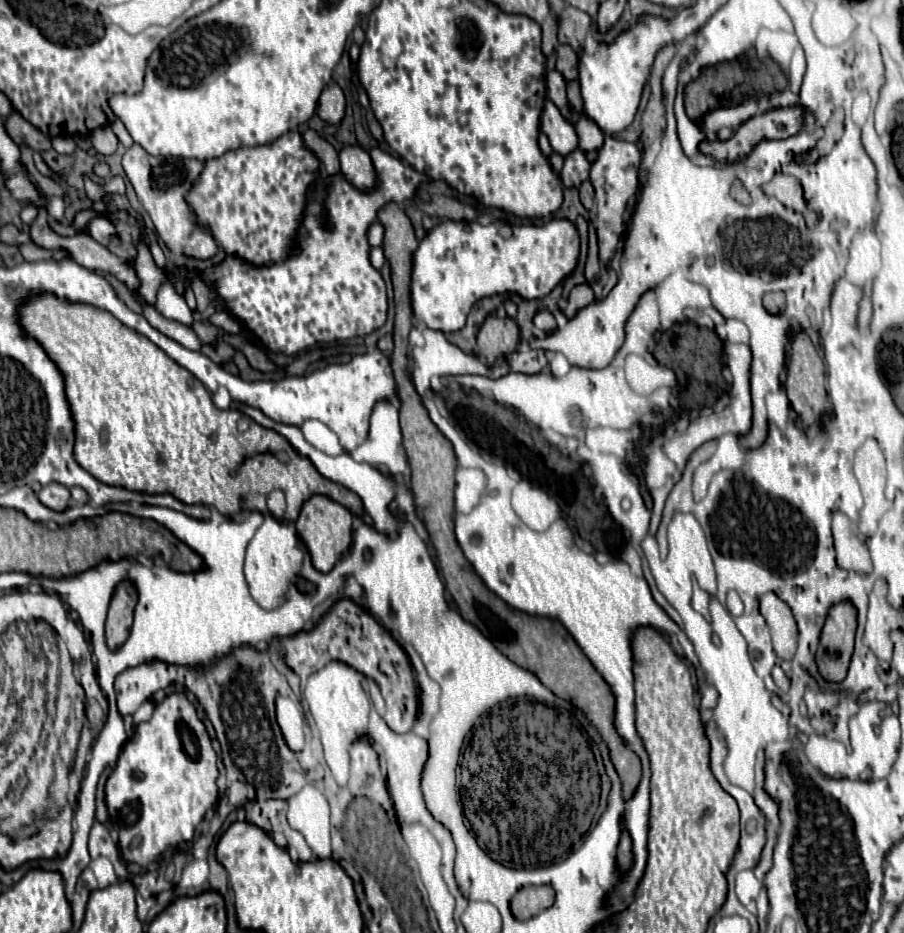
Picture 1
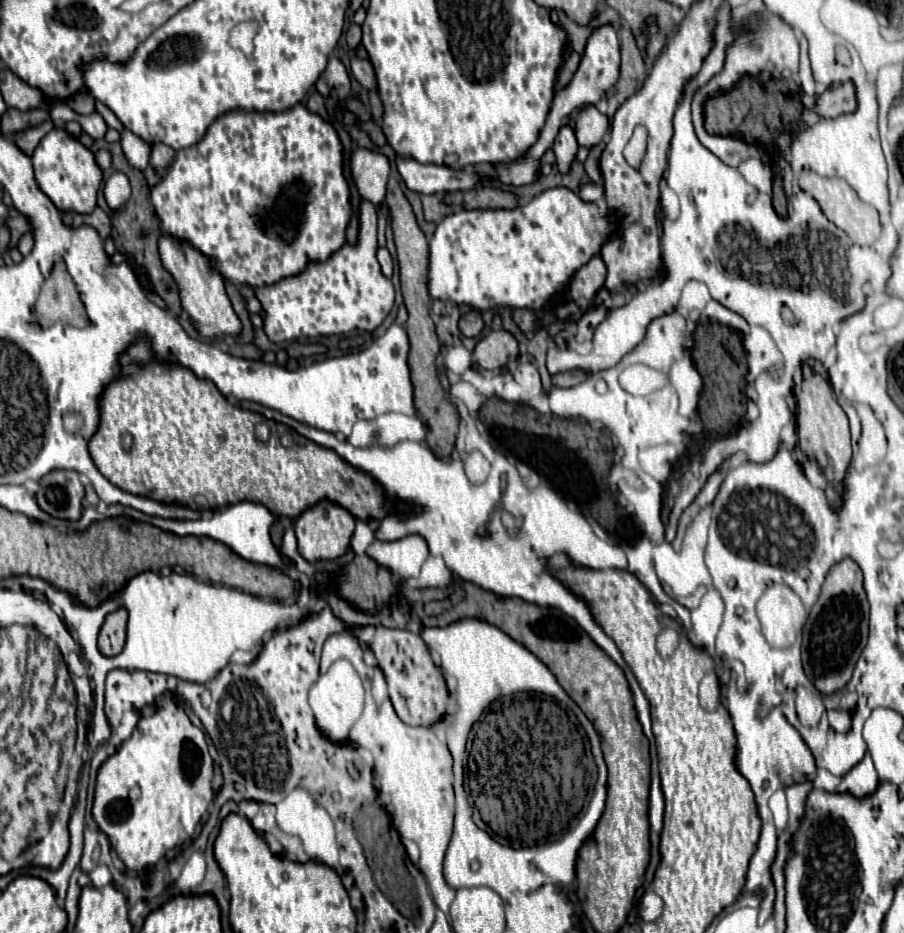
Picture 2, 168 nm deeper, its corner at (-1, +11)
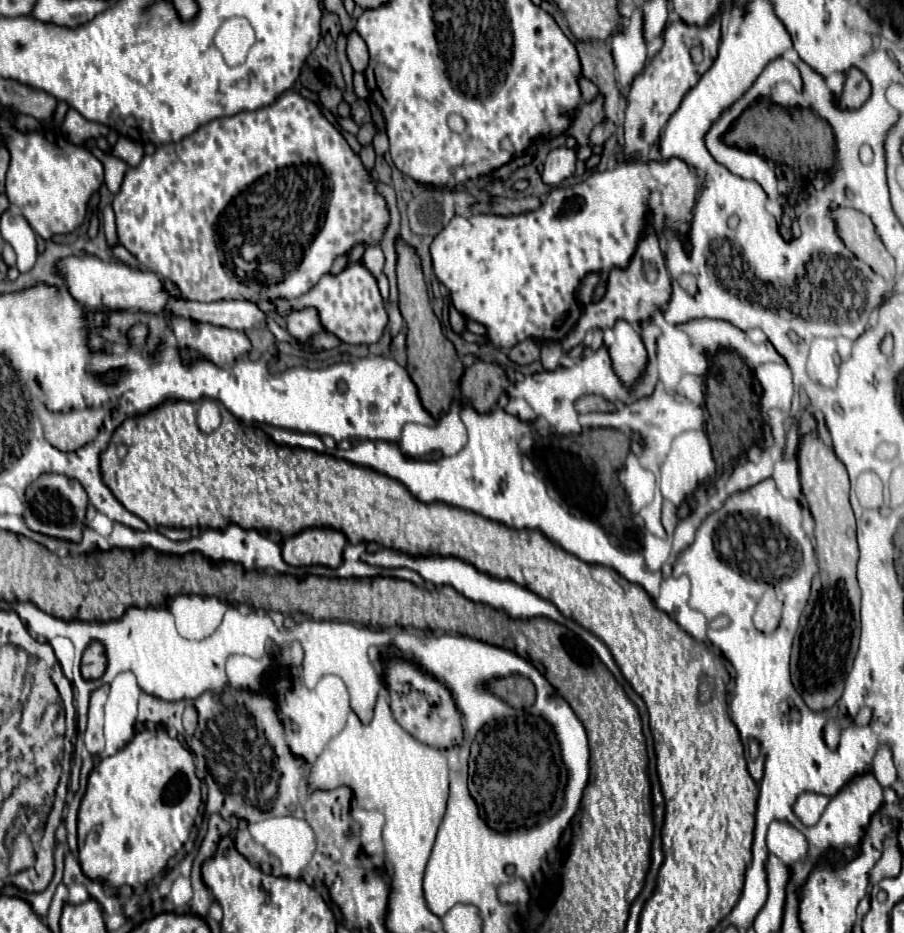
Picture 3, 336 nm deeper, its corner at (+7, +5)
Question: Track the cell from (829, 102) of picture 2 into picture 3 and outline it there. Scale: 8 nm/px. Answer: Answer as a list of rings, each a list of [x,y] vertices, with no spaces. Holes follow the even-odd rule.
[[[851,68],[847,72],[847,82],[845,82],[845,88],[839,96],[841,100],[841,106],[843,108],[859,108],[865,104],[865,100],[871,96],[871,84],[869,80],[865,78],[865,74],[859,70],[859,68]]]

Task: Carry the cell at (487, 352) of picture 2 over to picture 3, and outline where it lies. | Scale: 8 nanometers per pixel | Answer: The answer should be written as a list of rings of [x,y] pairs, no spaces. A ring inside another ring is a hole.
[[[481,360],[469,366],[461,378],[461,394],[479,414],[493,410],[507,386],[509,380],[505,376],[505,370],[501,366],[487,364]]]

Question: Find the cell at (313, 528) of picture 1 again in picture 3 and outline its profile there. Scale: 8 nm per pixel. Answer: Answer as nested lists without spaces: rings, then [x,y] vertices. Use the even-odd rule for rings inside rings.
[[[307,528],[281,542],[283,560],[291,566],[327,566],[337,568],[347,540],[331,528]]]

